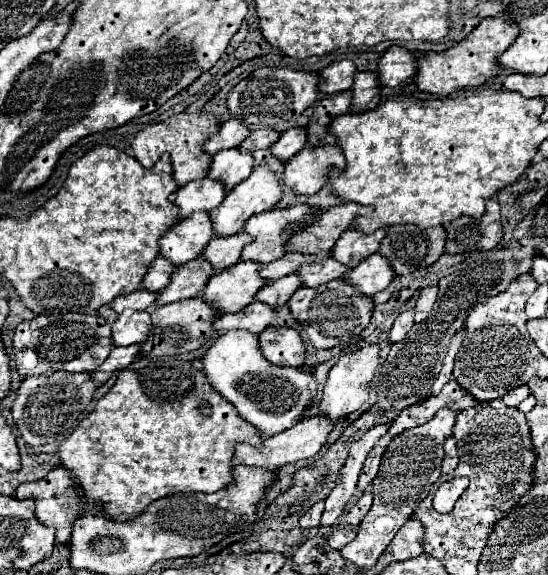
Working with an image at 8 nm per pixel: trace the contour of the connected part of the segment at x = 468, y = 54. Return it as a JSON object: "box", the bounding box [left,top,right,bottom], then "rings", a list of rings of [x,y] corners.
{"box":[416,18,518,96],"rings":[[[484,18],[474,28],[474,32],[468,38],[464,38],[460,44],[456,44],[454,48],[444,50],[444,52],[430,52],[428,56],[418,58],[418,74],[416,74],[418,90],[438,94],[438,96],[450,96],[452,92],[486,84],[490,78],[502,72],[498,64],[498,56],[508,46],[512,46],[516,38],[518,38],[518,24],[514,20]]]}

